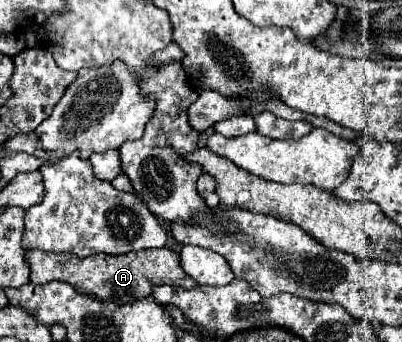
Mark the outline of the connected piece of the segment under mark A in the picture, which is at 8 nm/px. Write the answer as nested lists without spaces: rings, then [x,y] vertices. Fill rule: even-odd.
[[[168,247],[160,249],[142,249],[130,251],[124,255],[90,255],[90,257],[74,257],[74,255],[50,255],[44,251],[28,251],[26,261],[30,265],[30,281],[32,283],[48,283],[48,281],[66,281],[74,285],[76,291],[88,293],[102,301],[116,303],[134,303],[152,293],[154,285],[176,285],[176,287],[194,287],[196,283],[182,271],[180,255]]]

